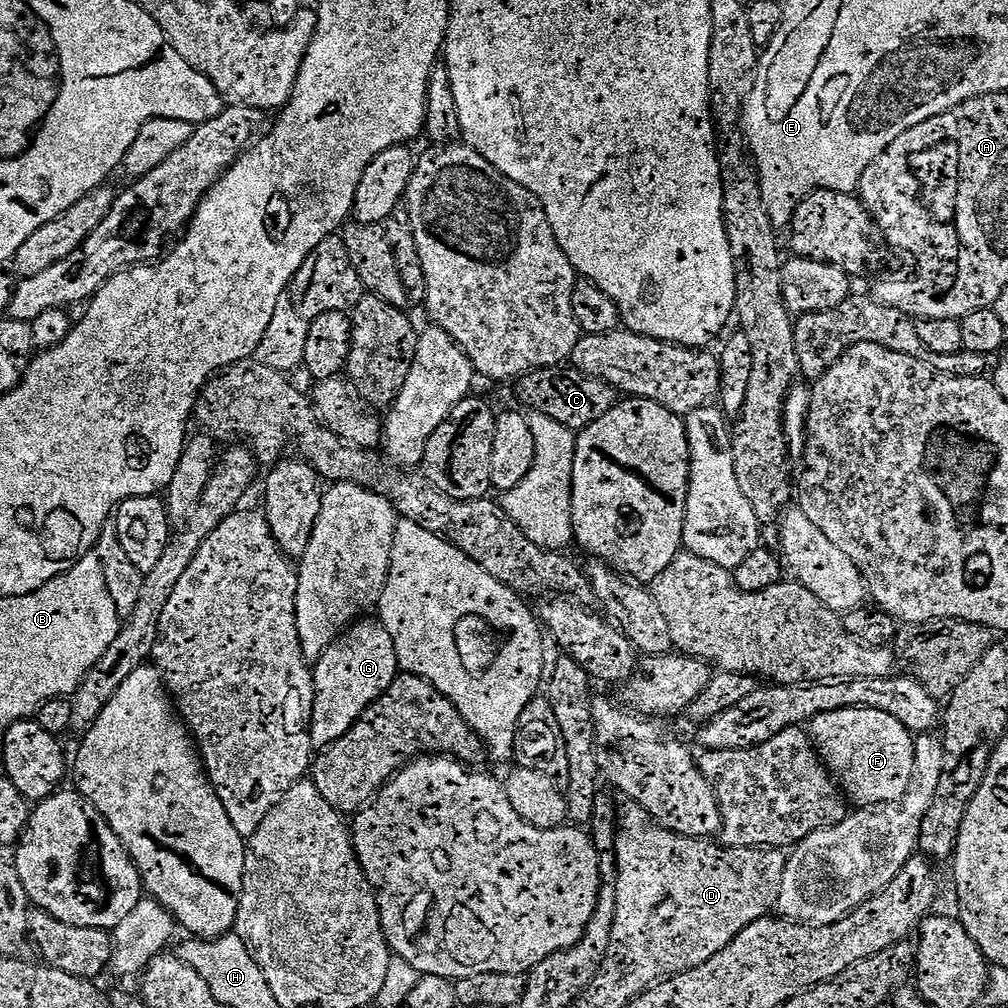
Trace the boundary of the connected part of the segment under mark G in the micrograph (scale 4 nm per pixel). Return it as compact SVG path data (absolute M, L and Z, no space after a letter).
M361 619L341 632L340 637L322 654L322 658L315 661L312 673L312 684L316 687L314 702L312 703L313 749L323 750L330 747L334 742L338 742L338 738L346 735L356 725L360 715L396 681L400 663L394 650L394 638L390 638L390 634L384 629L383 624L375 619L372 619L373 621L368 619Z

